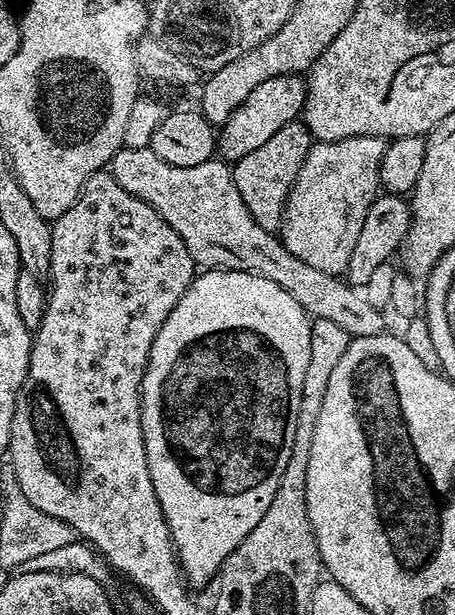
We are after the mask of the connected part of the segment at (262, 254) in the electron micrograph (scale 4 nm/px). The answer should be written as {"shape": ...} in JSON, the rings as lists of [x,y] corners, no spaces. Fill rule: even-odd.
{"shape":[[[124,146],[112,157],[110,173],[130,196],[138,196],[138,200],[150,204],[150,208],[182,236],[182,244],[186,244],[186,252],[190,252],[197,267],[250,272],[274,280],[274,284],[286,288],[313,319],[331,320],[352,338],[374,336],[385,329],[385,315],[374,308],[359,289],[348,285],[343,277],[318,272],[318,268],[310,268],[306,260],[298,260],[273,231],[262,228],[262,224],[250,216],[250,208],[246,208],[242,196],[238,196],[229,163],[213,160],[182,168],[166,164],[162,156],[147,146]]]}

